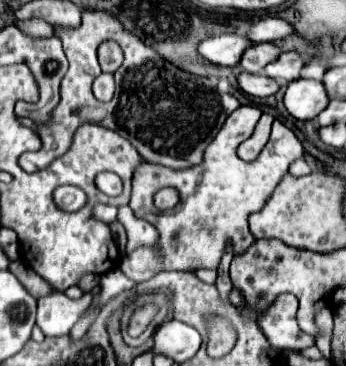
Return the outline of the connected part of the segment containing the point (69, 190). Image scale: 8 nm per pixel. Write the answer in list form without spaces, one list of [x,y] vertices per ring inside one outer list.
[[[62,185],[54,191],[54,203],[62,209],[62,211],[78,211],[88,203],[86,193],[80,187],[70,187],[70,185]]]

